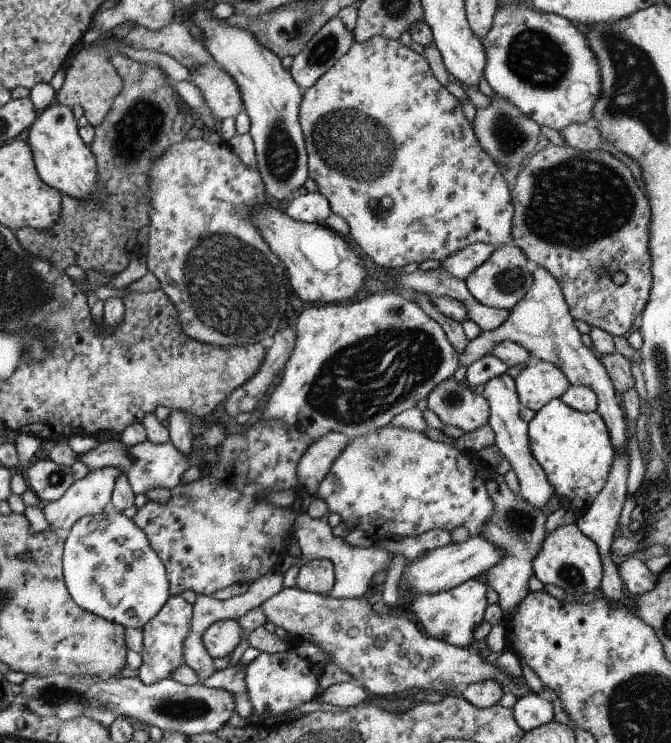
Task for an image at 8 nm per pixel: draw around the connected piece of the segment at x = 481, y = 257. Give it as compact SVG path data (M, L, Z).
M488 243L468 245L466 248L457 250L457 253L449 254L449 257L441 262L441 268L465 282L474 269L482 266L482 263L486 262L496 249L497 247Z

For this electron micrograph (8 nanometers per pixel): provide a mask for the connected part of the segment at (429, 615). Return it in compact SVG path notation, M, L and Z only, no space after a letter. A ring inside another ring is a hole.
M471 578L461 585L437 595L420 595L413 598L412 610L424 632L431 637L449 642L454 646L466 647L474 643L473 632L484 621L484 611L488 606L486 601L487 584Z

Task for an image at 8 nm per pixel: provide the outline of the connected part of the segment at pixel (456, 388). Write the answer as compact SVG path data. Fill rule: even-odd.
M454 378L441 382L428 396L427 409L433 410L443 424L456 426L464 432L474 432L489 424L489 402L482 393L469 388L466 382L456 383Z

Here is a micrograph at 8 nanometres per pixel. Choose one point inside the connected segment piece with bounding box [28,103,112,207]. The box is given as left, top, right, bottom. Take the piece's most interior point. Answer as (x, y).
(64, 161)

